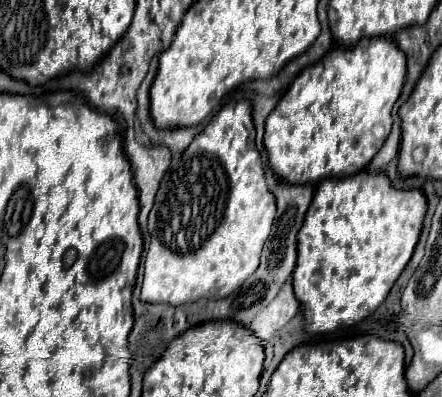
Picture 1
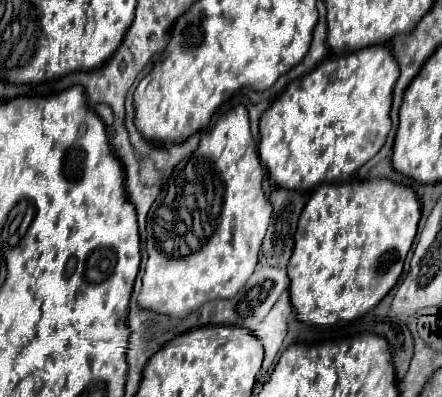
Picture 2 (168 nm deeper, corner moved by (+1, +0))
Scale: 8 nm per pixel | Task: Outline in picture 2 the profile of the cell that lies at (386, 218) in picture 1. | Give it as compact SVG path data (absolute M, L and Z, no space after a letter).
M374 178L374 180L356 180L356 182L344 182L344 184L324 182L324 184L316 186L312 196L310 196L310 200L306 202L306 206L302 210L302 216L300 216L300 222L298 222L298 230L296 230L294 252L292 252L292 258L288 262L290 300L292 300L292 306L296 310L298 320L306 322L306 324L314 324L314 326L334 326L336 322L348 322L348 320L360 318L366 312L370 312L392 290L392 286L398 282L398 278L402 274L402 268L404 268L406 254L412 248L414 236L416 236L418 220L420 220L420 202L418 202L416 194L404 184L396 184L396 182L390 182L386 178Z

